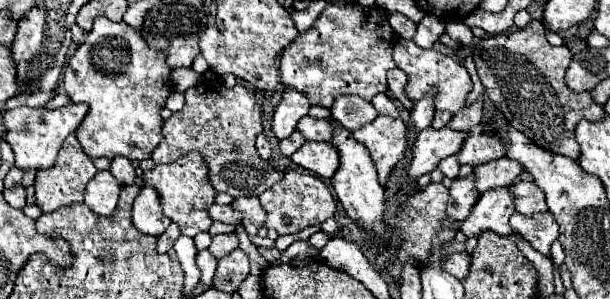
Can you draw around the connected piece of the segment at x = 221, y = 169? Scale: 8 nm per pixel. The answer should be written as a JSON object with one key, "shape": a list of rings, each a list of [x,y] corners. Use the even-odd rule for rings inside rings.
{"shape":[[[205,80],[189,88],[185,92],[185,108],[165,120],[163,142],[159,142],[151,158],[155,164],[167,164],[191,150],[199,150],[209,166],[215,190],[227,192],[233,198],[259,196],[285,174],[259,158],[255,150],[255,138],[259,132],[263,132],[261,108],[245,86],[237,84],[227,88],[219,82]]]}

